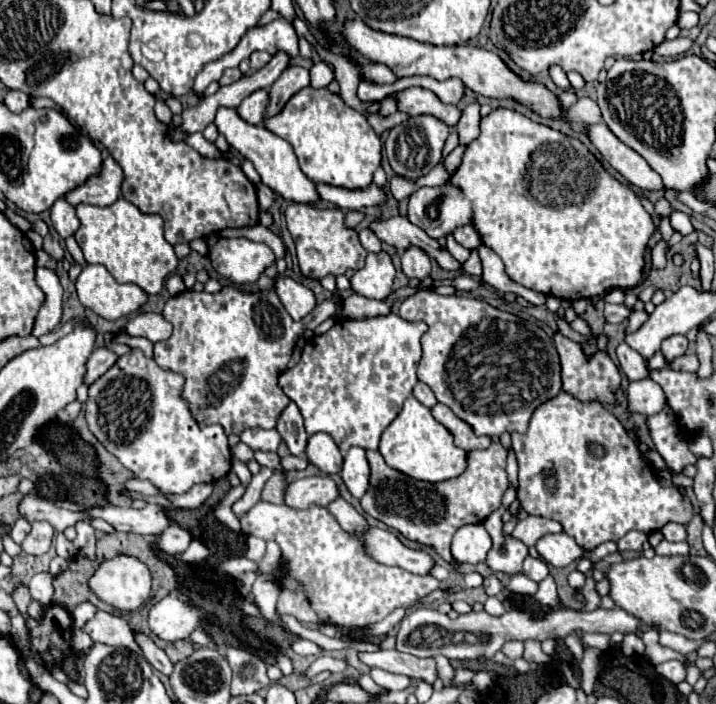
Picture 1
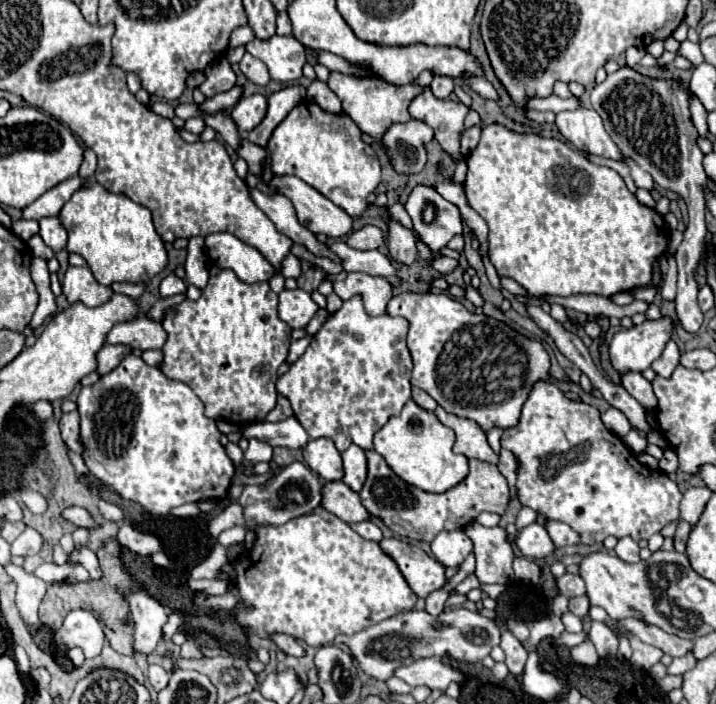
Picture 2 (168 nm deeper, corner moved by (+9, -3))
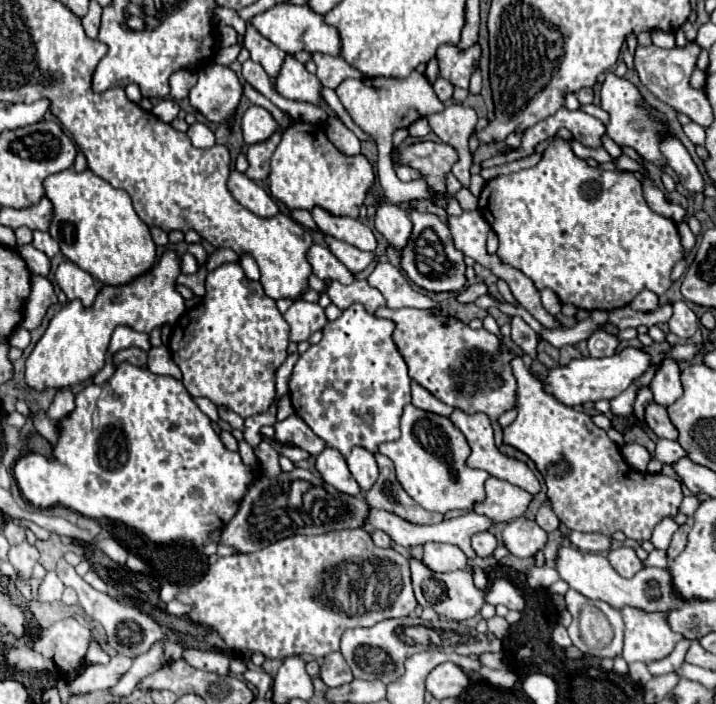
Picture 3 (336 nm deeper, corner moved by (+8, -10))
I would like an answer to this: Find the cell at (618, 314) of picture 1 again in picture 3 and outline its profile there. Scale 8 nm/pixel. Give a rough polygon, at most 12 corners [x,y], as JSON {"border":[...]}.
{"border":[[594,331],[588,339],[592,357],[614,355],[618,339],[606,331]]}

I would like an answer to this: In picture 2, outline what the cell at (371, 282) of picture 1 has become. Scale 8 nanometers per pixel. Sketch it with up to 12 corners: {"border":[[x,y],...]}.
{"border":[[349,272],[335,280],[341,300],[361,294],[371,316],[385,314],[393,296],[385,278]]}

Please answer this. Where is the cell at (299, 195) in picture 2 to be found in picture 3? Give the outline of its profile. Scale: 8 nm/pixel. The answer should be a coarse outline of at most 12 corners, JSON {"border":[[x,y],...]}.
{"border":[[322,207],[312,213],[320,233],[374,251],[370,227],[336,217]]}

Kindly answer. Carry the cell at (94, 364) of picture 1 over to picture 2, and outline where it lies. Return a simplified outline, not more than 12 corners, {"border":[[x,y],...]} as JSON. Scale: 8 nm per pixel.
{"border":[[105,344],[97,354],[97,372],[103,376],[117,368],[129,346]]}

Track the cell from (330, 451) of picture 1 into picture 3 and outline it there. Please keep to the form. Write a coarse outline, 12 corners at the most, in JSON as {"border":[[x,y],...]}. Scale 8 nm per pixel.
{"border":[[326,447],[316,471],[334,489],[358,495],[344,457]]}

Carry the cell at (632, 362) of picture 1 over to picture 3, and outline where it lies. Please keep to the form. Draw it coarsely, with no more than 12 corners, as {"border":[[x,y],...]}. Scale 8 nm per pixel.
{"border":[[650,401],[646,425],[664,439],[676,439],[666,407]]}

